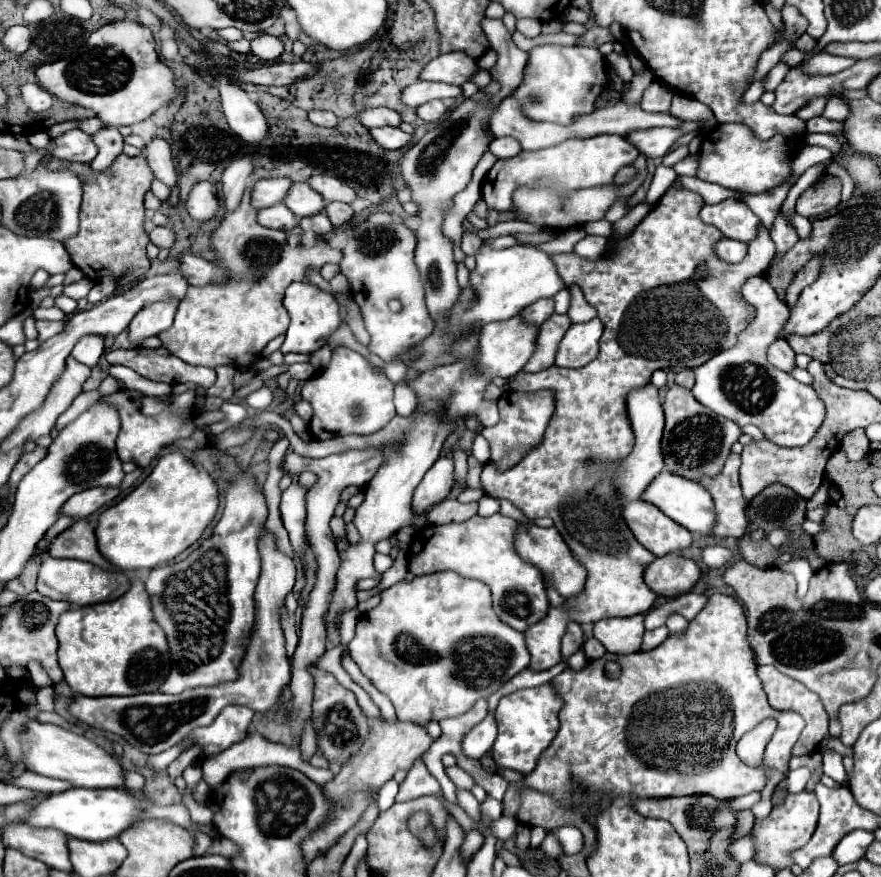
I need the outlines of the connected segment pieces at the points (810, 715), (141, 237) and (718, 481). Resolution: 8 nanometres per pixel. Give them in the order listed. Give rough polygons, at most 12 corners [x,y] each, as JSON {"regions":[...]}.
{"regions":[[[806,687],[800,695],[804,727],[794,755],[810,755],[828,735],[828,713]],[[144,155],[82,177],[80,231],[64,243],[88,279],[150,269]],[[740,455],[700,481],[716,503],[714,535],[742,539],[748,501],[738,483]]]}

